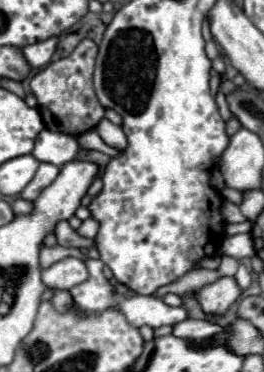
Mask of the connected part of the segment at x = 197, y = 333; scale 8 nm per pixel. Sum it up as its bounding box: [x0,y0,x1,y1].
[173,319,223,339]

